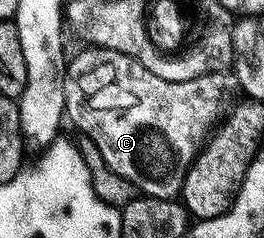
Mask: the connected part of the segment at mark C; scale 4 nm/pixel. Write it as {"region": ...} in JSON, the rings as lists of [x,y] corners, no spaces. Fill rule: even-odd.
{"region":[[[100,48],[81,49],[85,50],[68,59],[61,80],[68,121],[73,121],[81,129],[80,133],[93,141],[95,148],[99,148],[105,163],[119,172],[119,176],[131,180],[142,195],[176,199],[181,193],[186,170],[206,139],[207,131],[222,113],[225,93],[235,82],[232,73],[204,74],[195,80],[182,82],[159,80],[157,73],[145,62],[137,62],[125,54]]]}

